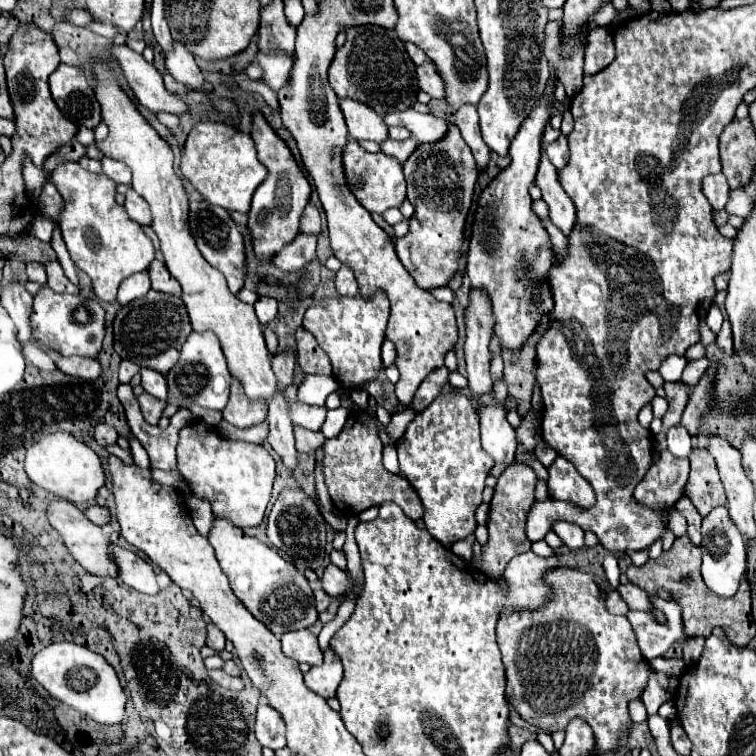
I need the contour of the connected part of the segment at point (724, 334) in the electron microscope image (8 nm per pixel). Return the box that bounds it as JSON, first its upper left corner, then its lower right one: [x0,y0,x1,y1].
[717,320,733,356]

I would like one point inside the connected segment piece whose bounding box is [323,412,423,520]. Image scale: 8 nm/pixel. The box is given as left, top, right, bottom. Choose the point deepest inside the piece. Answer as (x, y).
(355, 476)

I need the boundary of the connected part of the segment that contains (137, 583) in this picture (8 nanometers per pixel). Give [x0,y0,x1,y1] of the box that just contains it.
[109,544,159,594]

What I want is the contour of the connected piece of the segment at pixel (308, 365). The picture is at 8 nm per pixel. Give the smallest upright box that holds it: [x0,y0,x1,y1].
[297,328,331,376]

